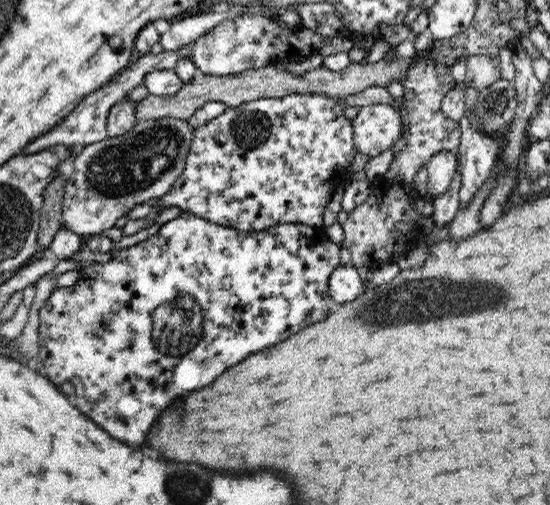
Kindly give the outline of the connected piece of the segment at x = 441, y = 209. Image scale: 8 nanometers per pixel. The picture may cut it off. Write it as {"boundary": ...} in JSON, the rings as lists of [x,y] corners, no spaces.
{"boundary":[[[458,150],[456,154],[456,173],[452,179],[448,192],[434,198],[432,218],[436,226],[448,225],[454,219],[456,212],[460,209],[460,188],[461,188],[461,159]]]}

